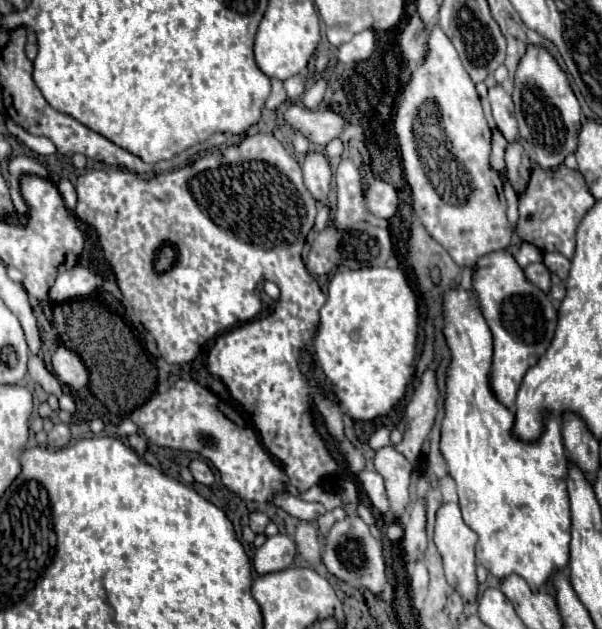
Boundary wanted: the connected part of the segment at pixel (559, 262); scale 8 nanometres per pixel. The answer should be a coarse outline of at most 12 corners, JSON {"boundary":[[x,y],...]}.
{"boundary":[[544,253],[544,265],[562,281],[570,261],[560,253]]}

